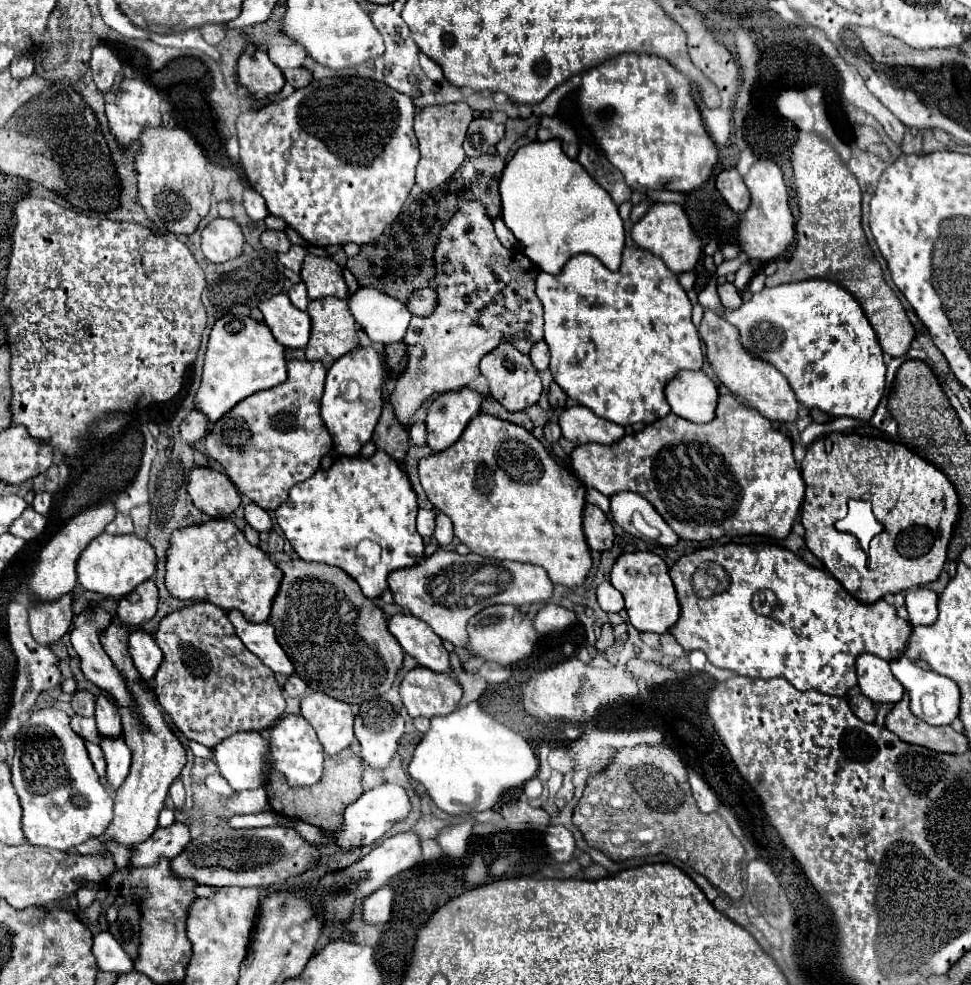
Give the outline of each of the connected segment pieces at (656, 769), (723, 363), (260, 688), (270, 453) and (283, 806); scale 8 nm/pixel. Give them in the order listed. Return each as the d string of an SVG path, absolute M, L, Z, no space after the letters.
M665 743L639 745L633 749L621 749L615 753L613 761L597 775L587 779L583 797L573 811L573 823L583 833L585 841L605 853L613 861L627 861L645 855L665 855L689 863L697 873L707 877L707 881L729 895L733 901L743 897L741 885L741 861L745 849L741 841L731 833L727 823L719 813L701 813L687 783L687 769L681 757Z
M705 311L699 333L707 345L707 359L709 359L711 367L715 369L721 383L725 383L733 395L741 395L753 409L763 413L769 421L779 421L779 423L797 421L799 403L795 399L795 393L793 393L789 381L773 365L751 357L741 347L737 329L731 323L721 319L721 315L715 311Z
M199 601L165 615L157 627L155 643L163 651L163 661L155 675L155 695L159 705L171 715L177 729L187 739L213 749L227 735L249 729L261 731L285 713L285 697L275 679L275 673L263 665L263 661L251 655L251 651L247 651L221 607Z
M293 359L287 363L287 371L289 377L283 385L253 393L251 397L239 401L227 415L211 425L205 437L207 455L219 461L235 487L263 509L277 509L289 497L289 489L295 483L309 479L319 469L321 459L333 451L333 437L319 413L327 369L319 361Z
M345 749L339 755L325 759L325 771L323 771L323 779L319 781L319 785L291 789L283 781L279 783L277 777L271 777L265 783L265 791L267 791L267 797L269 797L269 805L275 813L287 815L287 817L297 817L297 819L311 823L315 827L333 831L333 829L341 827L345 807L349 803L353 803L355 799L359 799L359 795L363 793L361 773L363 773L361 757L355 755L351 749Z

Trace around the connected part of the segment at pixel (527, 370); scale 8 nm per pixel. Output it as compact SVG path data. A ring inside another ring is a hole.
M501 343L481 359L481 375L489 381L491 397L497 399L511 413L525 411L527 407L535 405L541 397L541 379L535 367L531 365L531 359L525 353L517 351L511 343ZM501 359L503 359L503 365L501 365Z

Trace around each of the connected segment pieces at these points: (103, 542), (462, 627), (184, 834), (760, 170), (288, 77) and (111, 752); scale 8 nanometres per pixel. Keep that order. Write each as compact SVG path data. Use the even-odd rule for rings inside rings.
M99 535L81 553L77 561L77 581L87 589L103 597L125 597L137 585L151 579L157 569L157 557L153 547L135 535Z
M437 549L431 557L419 565L397 569L389 575L389 589L397 605L405 607L411 615L425 621L435 633L449 641L459 655L461 663L473 659L469 651L467 623L473 615L489 605L511 603L527 605L547 601L553 595L553 583L539 565L517 563L517 561L495 561L475 553L459 555L457 551Z
M175 821L171 827L157 827L157 831L147 841L135 847L131 863L135 867L149 867L155 865L161 857L175 859L175 855L183 851L189 839L189 827L185 823Z
M759 159L751 165L751 169L745 175L745 185L751 193L751 203L749 203L747 211L741 215L737 241L741 245L741 251L749 259L767 263L767 261L773 261L779 255L783 255L795 237L795 221L793 221L793 215L789 209L787 187L785 187L779 165L769 159Z
M301 67L301 69L285 69L283 75L285 75L285 81L287 81L293 89L303 89L303 87L309 85L311 79L313 79L311 73L309 73L305 67Z
M101 735L99 745L105 751L105 759L107 759L107 779L111 783L109 789L115 791L125 781L125 777L129 775L133 751L129 749L123 735L117 735L117 737Z

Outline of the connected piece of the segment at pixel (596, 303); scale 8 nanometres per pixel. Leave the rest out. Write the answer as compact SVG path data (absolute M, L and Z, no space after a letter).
M625 247L623 249L623 263L621 269L617 273L609 271L599 259L595 259L593 255L575 255L567 261L567 265L563 267L563 271L559 275L549 275L549 273L539 273L537 277L537 297L545 307L545 343L549 345L551 351L551 373L555 383L571 397L575 399L579 405L589 407L595 415L609 419L613 423L619 425L631 425L631 423L653 423L661 417L665 417L667 413L671 413L669 403L665 399L665 387L667 387L667 379L677 377L679 371L699 371L703 367L703 351L701 351L701 339L699 333L695 329L695 325L691 323L691 313L693 313L693 303L689 301L685 289L679 285L679 279L675 273L669 271L669 267L665 267L665 263L655 257L653 253L647 253L645 249L639 247Z

